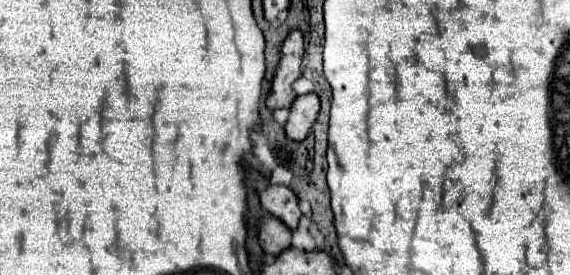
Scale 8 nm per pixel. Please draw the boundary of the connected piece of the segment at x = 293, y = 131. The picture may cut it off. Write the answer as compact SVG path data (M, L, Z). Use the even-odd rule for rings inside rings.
M314 93L300 95L294 99L290 107L290 115L286 121L286 137L292 141L304 141L318 117L320 109L320 99Z

